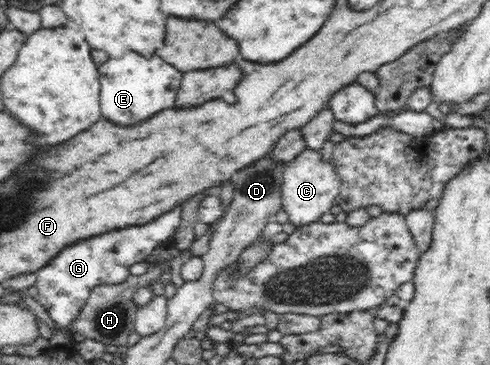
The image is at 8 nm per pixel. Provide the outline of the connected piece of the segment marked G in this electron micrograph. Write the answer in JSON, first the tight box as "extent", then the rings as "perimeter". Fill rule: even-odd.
{"extent":[35,206,183,349],"perimeter":[[[175,206],[173,210],[166,211],[145,225],[129,226],[123,230],[118,229],[87,241],[77,242],[74,246],[65,246],[61,253],[35,272],[35,286],[38,290],[36,299],[59,327],[50,338],[52,349],[72,348],[65,333],[69,331],[70,322],[87,305],[92,290],[100,285],[121,285],[121,282],[125,282],[125,278],[129,277],[131,264],[143,262],[149,254],[153,254],[153,248],[167,246],[169,242],[173,242],[181,216],[183,206]]]}

